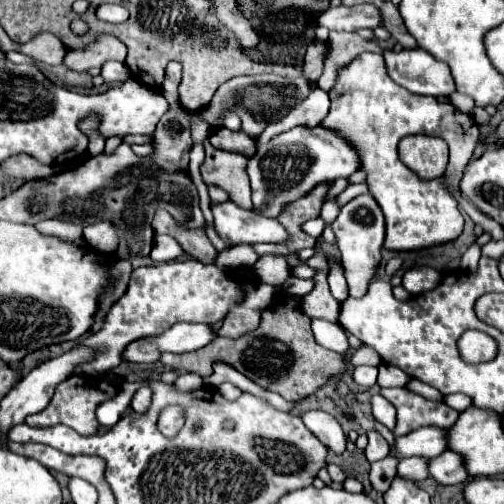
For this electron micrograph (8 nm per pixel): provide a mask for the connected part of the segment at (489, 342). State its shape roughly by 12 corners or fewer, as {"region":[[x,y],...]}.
{"region":[[469,329],[459,337],[465,363],[485,363],[497,355],[497,341]]}

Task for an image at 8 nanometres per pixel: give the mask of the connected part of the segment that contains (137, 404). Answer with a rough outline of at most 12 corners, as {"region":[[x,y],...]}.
{"region":[[149,385],[137,389],[131,409],[145,413],[151,405],[153,391]]}

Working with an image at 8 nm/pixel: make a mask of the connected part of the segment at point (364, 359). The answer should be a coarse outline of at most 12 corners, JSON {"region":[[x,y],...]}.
{"region":[[361,345],[349,359],[351,365],[379,367],[383,361],[374,349]]}

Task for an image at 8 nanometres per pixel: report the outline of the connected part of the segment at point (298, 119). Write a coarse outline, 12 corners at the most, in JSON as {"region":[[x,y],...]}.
{"region":[[316,87],[257,137],[269,143],[297,125],[317,127],[329,113],[329,94]]}

